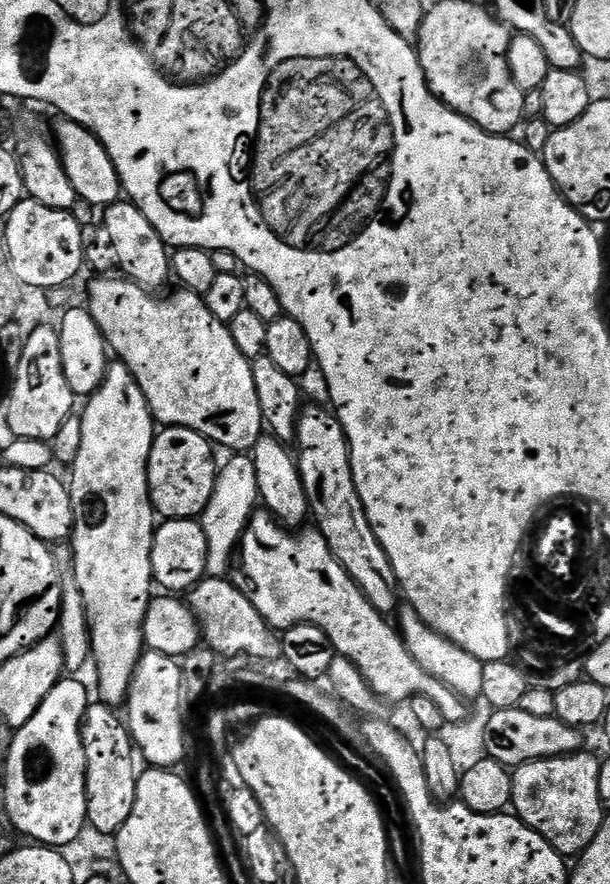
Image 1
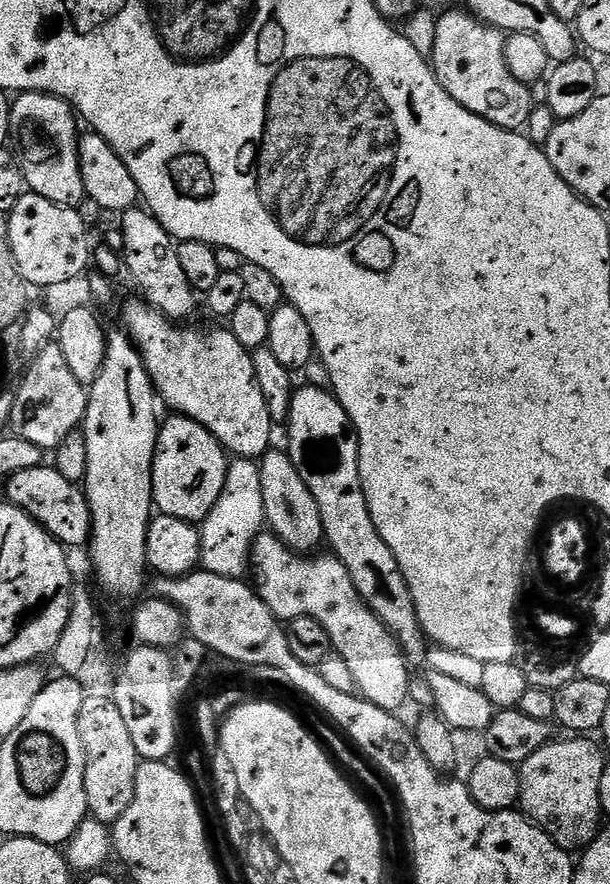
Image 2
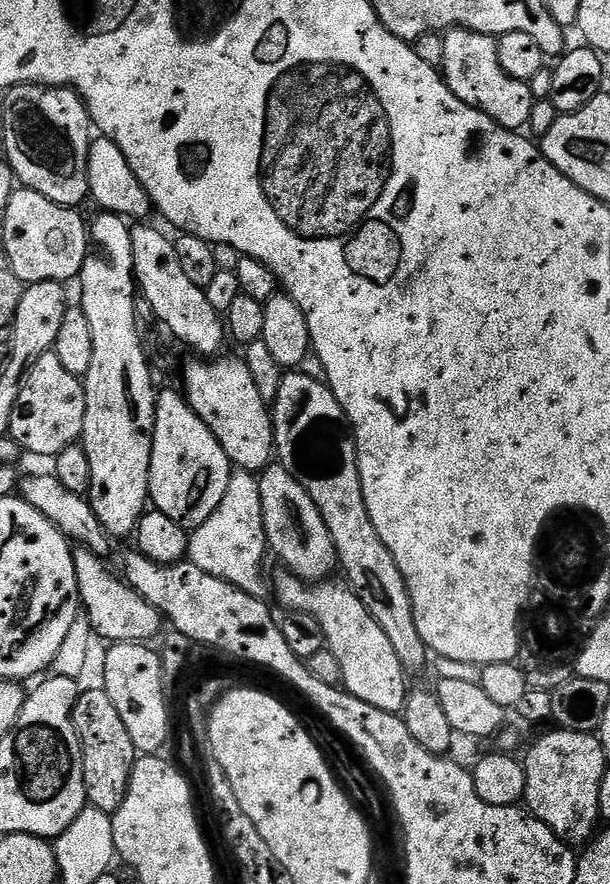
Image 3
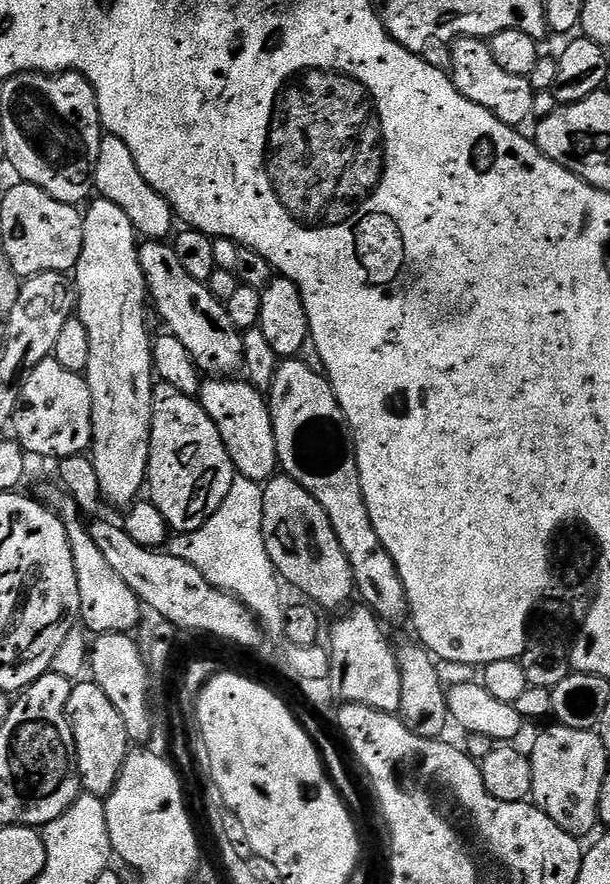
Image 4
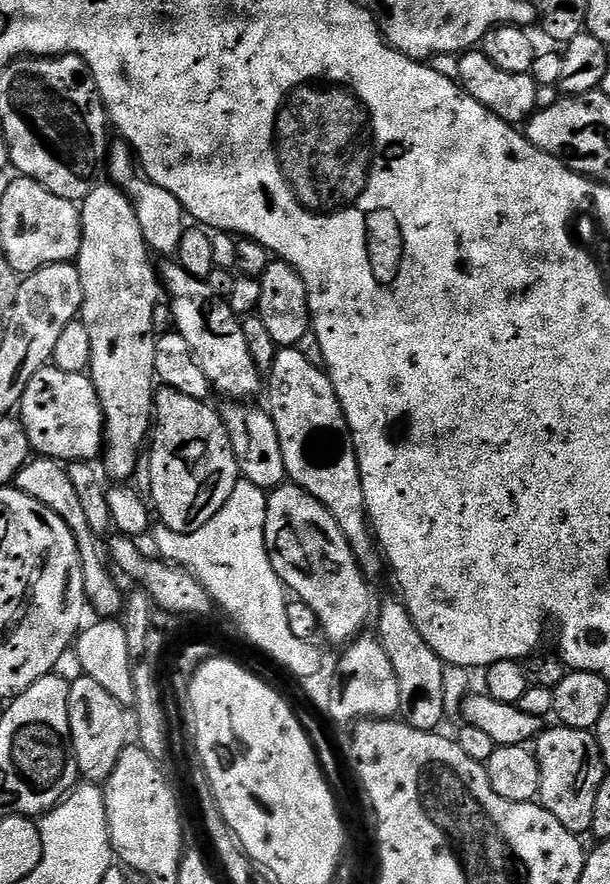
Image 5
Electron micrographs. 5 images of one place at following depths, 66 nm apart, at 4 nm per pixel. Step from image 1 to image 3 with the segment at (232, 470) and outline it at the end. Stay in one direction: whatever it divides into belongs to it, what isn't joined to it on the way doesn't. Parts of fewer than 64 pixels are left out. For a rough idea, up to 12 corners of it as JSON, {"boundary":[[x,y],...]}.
{"boundary":[[233,471],[187,559],[260,596],[259,479]]}

